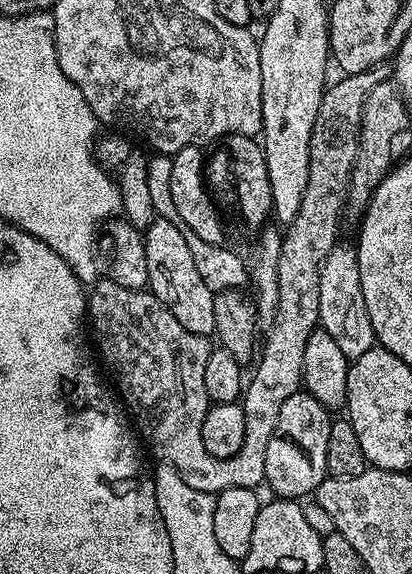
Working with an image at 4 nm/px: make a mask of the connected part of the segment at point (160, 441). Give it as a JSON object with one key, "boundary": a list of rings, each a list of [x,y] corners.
{"boundary":[[[387,61],[376,65],[367,71],[355,75],[342,75],[339,83],[331,82],[322,92],[320,113],[316,113],[316,125],[312,125],[312,141],[310,142],[310,156],[308,157],[308,185],[304,189],[303,200],[300,201],[299,212],[285,228],[280,257],[277,259],[277,289],[279,296],[276,303],[276,316],[267,326],[264,340],[257,360],[254,375],[247,380],[241,399],[244,409],[245,443],[240,453],[230,458],[214,457],[204,446],[204,439],[200,434],[207,409],[211,407],[204,382],[205,366],[208,363],[212,345],[207,336],[190,333],[180,325],[180,321],[172,316],[160,300],[146,289],[127,289],[112,282],[109,277],[99,280],[89,292],[87,298],[88,321],[96,337],[94,340],[98,349],[114,373],[119,394],[129,409],[134,420],[137,432],[147,443],[153,455],[163,464],[170,464],[180,473],[192,489],[202,493],[217,496],[224,489],[230,488],[259,488],[266,478],[264,473],[265,454],[268,444],[275,433],[277,418],[280,417],[280,408],[284,401],[292,397],[293,393],[301,390],[303,375],[304,347],[311,333],[319,326],[319,299],[320,299],[320,269],[324,258],[331,252],[338,242],[340,219],[346,209],[346,193],[350,188],[350,174],[356,161],[358,152],[358,138],[360,124],[364,111],[366,95],[376,89],[376,85],[387,82],[393,76],[393,62]]]}

